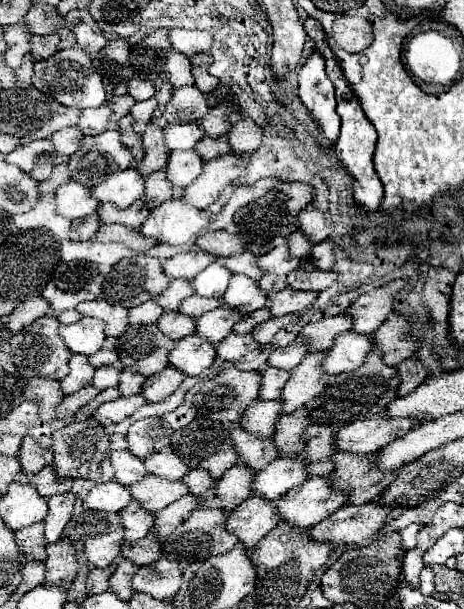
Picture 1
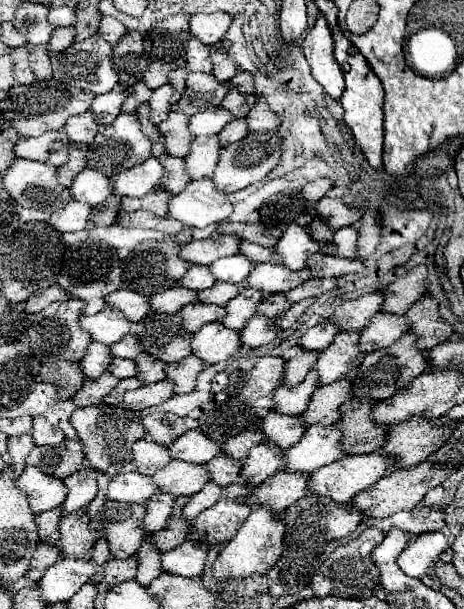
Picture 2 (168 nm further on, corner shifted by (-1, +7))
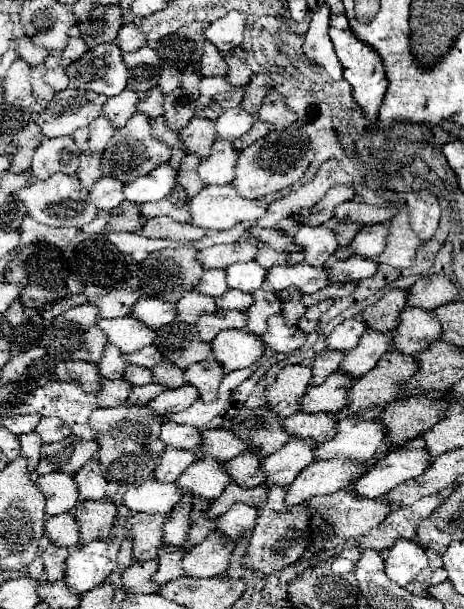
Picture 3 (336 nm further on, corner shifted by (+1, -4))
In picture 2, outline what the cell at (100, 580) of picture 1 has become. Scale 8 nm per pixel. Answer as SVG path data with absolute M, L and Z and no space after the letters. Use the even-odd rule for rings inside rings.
M129 556L125 560L107 560L103 564L103 582L113 586L113 584L121 584L125 580L135 578L135 566L137 566L137 558Z

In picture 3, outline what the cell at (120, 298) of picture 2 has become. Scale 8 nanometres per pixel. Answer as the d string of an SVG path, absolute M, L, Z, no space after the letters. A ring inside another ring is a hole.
M145 297L145 299L137 301L133 317L143 321L147 327L159 329L159 327L175 321L177 309L169 301L163 301L163 299L157 299L157 297Z

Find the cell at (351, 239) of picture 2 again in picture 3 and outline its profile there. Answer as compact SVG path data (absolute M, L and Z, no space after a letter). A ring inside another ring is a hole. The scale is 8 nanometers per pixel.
M387 223L363 227L351 243L351 247L355 249L355 255L363 255L365 259L377 259L381 255L381 251L385 249L387 233L389 233Z

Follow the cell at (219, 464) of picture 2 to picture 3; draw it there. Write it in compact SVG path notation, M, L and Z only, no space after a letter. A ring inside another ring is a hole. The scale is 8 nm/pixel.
M247 449L245 453L225 461L227 473L241 487L255 487L265 483L265 473L261 471L261 453L257 449Z

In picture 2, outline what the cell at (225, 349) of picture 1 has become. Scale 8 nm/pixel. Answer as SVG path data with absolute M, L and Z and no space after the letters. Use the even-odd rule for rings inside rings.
M253 316L247 322L247 328L239 332L239 338L243 340L245 348L259 348L269 342L273 342L279 334L279 328L273 320L267 320L265 316Z

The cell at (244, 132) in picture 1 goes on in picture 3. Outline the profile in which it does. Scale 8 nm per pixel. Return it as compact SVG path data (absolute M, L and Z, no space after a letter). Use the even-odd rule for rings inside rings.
M271 91L265 101L263 107L259 109L259 119L269 123L271 129L287 129L289 125L295 123L295 113L287 107L283 95L279 95L277 91Z

